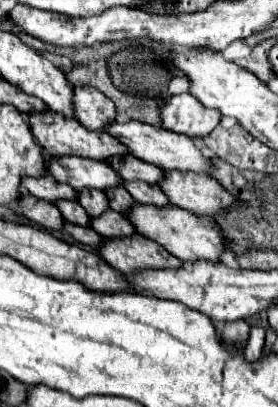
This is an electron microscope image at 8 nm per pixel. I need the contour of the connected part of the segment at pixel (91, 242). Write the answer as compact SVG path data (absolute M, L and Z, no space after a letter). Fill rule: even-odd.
M65 222L65 224L63 224L63 230L65 230L69 236L73 236L77 242L87 244L87 246L93 246L93 248L97 248L99 242L101 242L101 236L95 234L95 230L87 228L87 226L77 226L77 224Z

